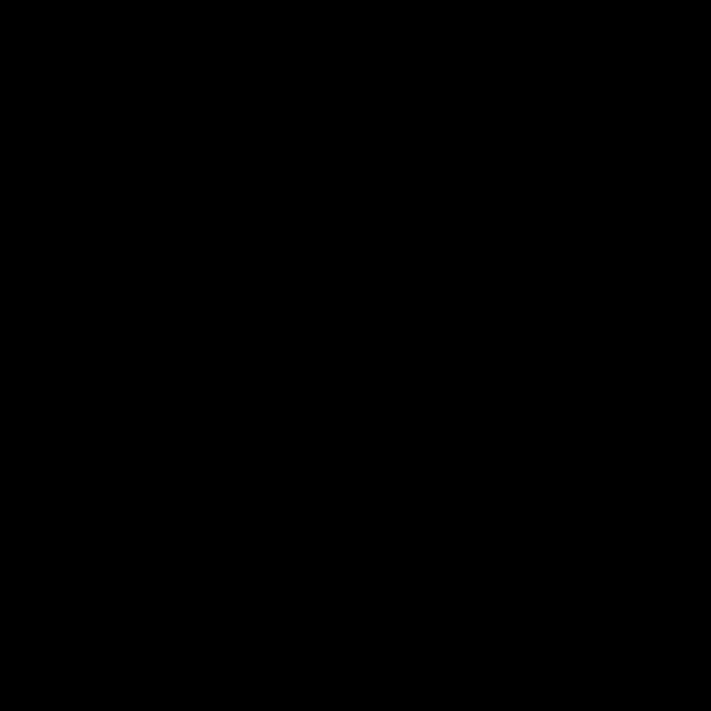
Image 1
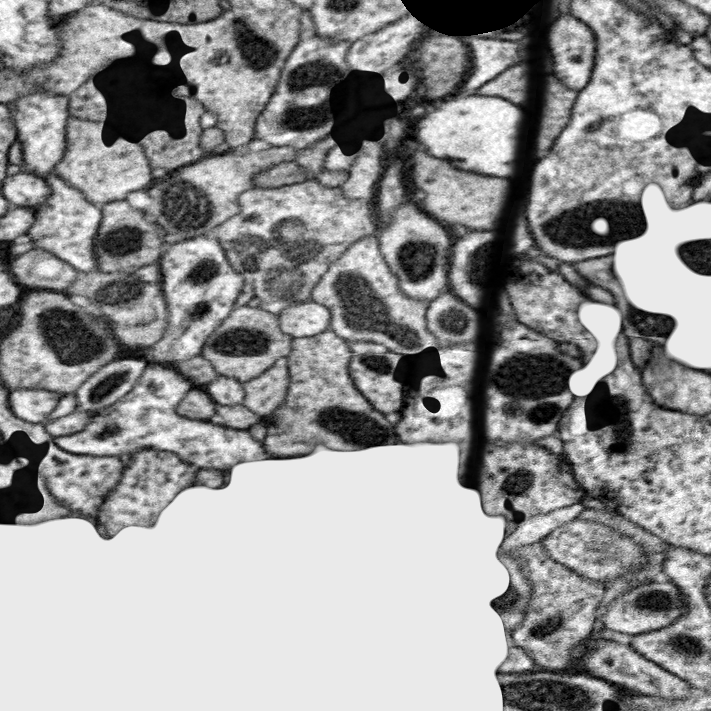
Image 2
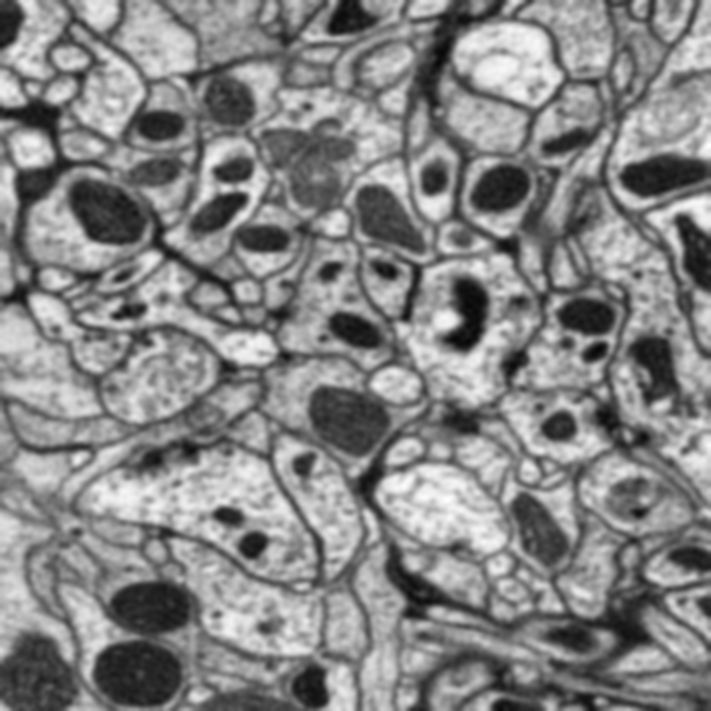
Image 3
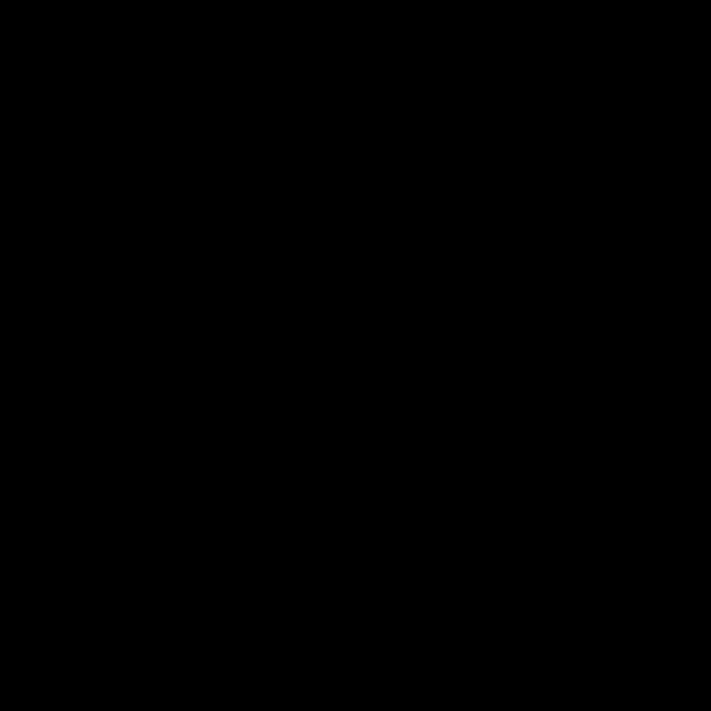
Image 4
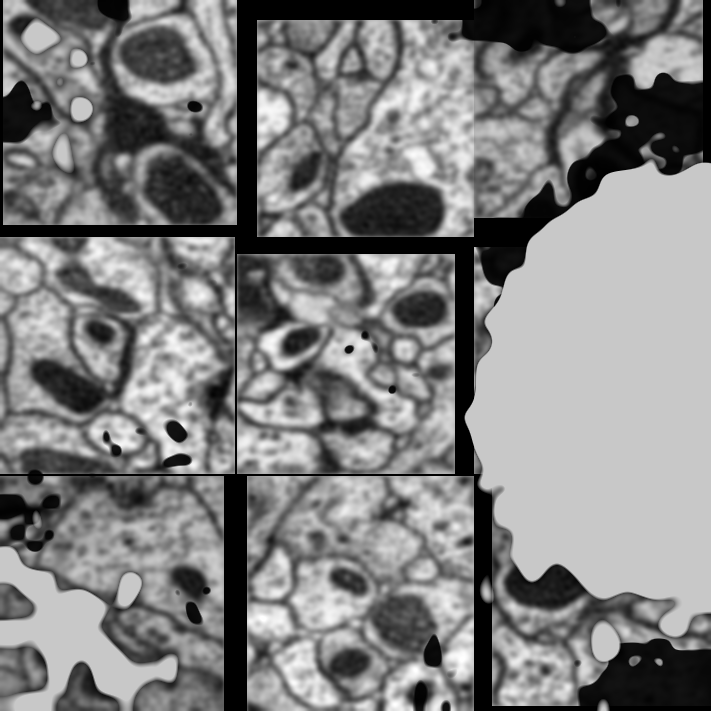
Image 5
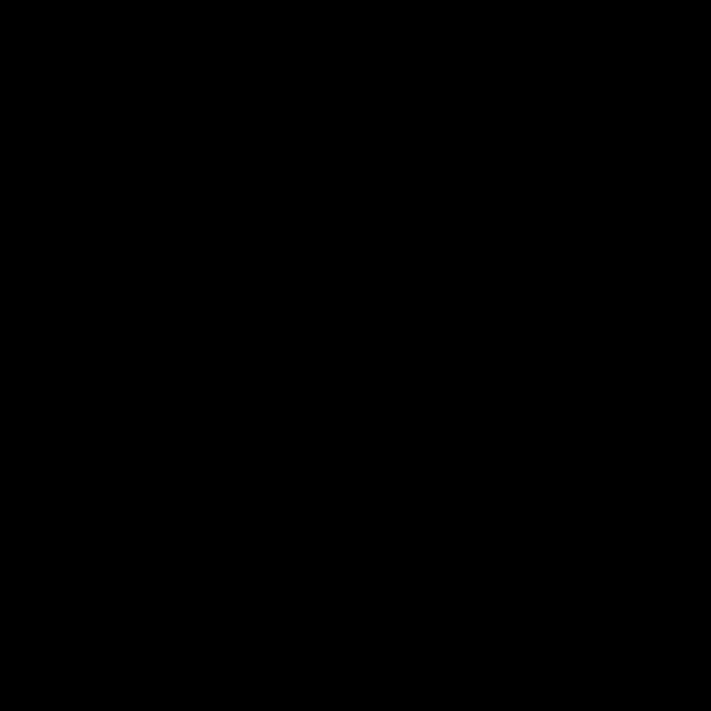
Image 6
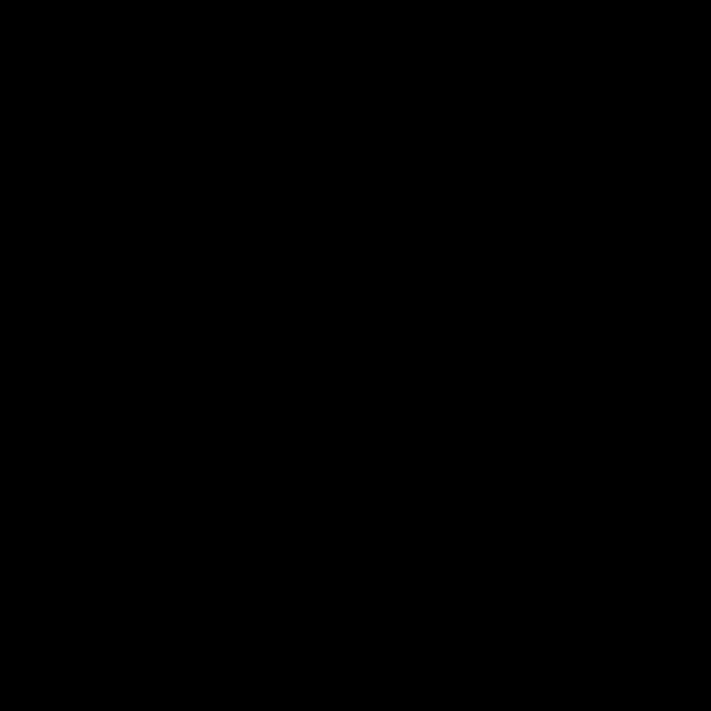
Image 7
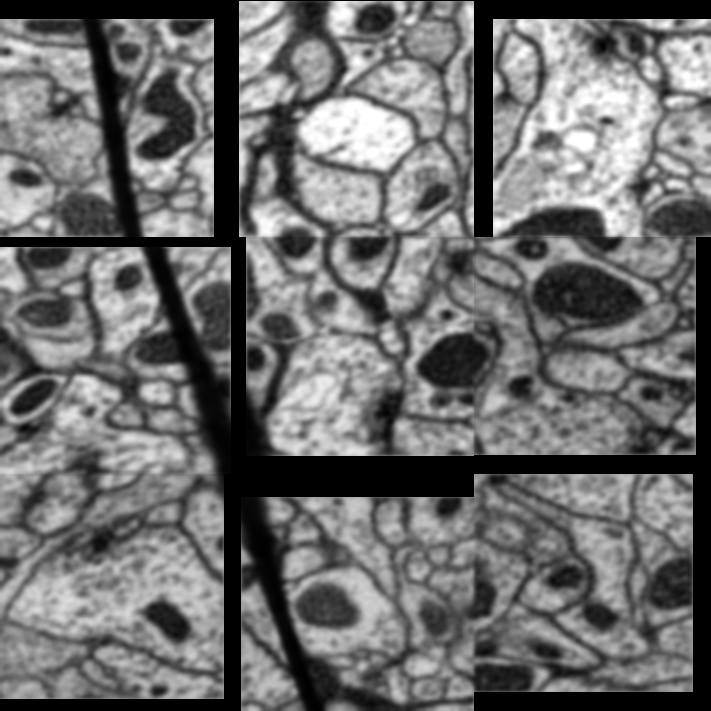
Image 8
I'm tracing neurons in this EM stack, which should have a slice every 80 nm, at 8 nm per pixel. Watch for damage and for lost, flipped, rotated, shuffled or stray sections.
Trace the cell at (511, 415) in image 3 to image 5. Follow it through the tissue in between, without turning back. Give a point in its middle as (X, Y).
(534, 675)

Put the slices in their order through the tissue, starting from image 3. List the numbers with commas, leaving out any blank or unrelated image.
3, 2, 8, 5

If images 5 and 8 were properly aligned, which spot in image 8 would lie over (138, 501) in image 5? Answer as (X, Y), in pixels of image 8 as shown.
(113, 538)

